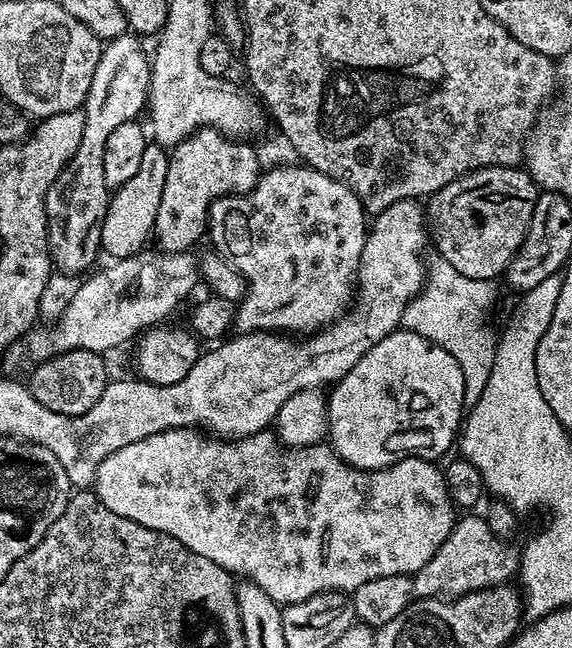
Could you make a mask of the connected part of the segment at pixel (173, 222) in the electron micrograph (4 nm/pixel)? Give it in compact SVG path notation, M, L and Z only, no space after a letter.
M199 128L171 149L166 166L166 186L162 190L162 202L158 202L158 218L154 229L161 252L186 252L205 235L208 228L209 208L214 201L226 196L246 195L255 188L262 175L256 149L251 143L223 136L214 128Z

